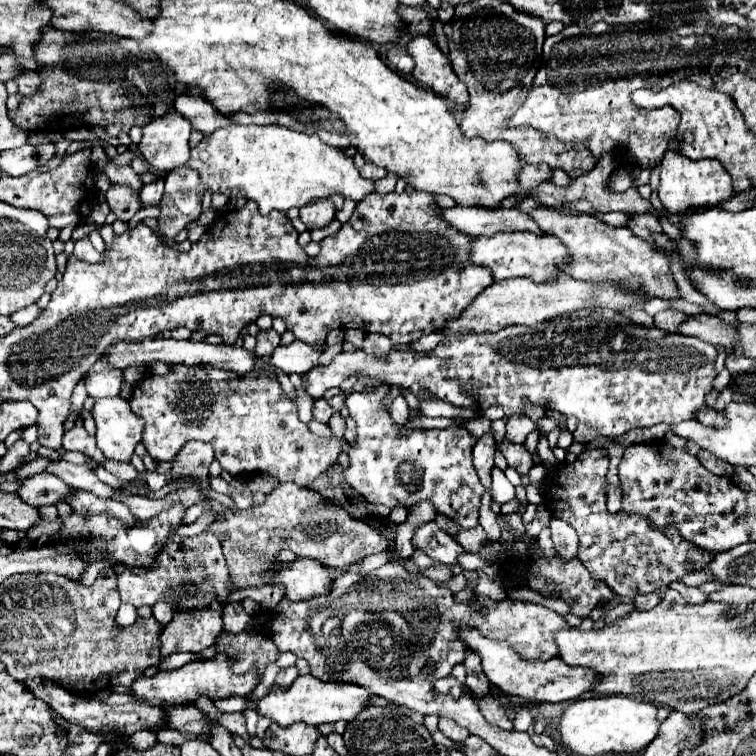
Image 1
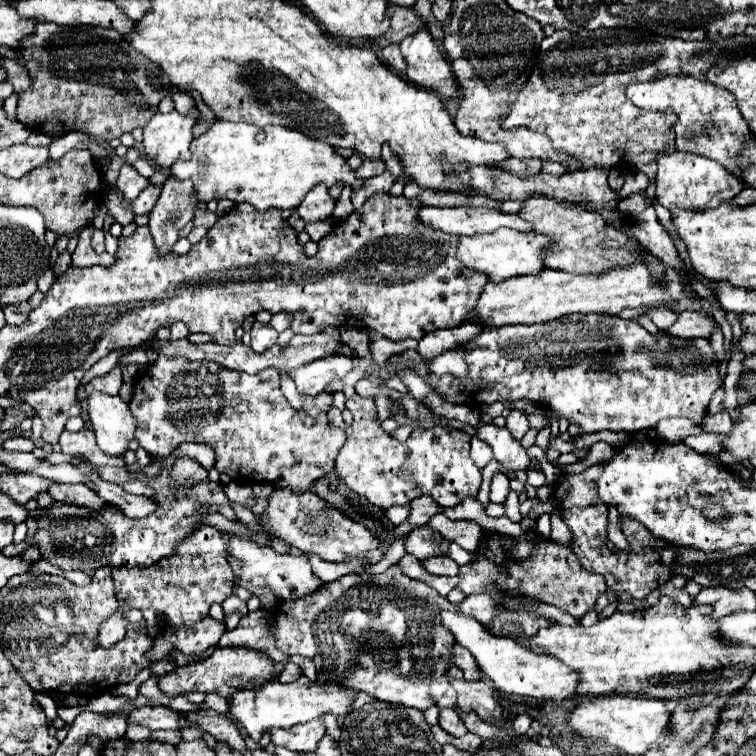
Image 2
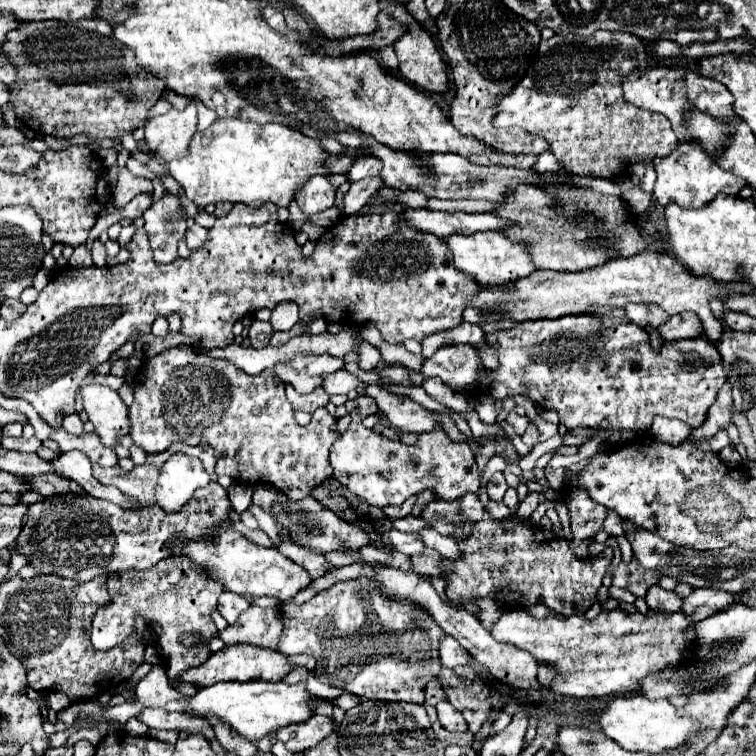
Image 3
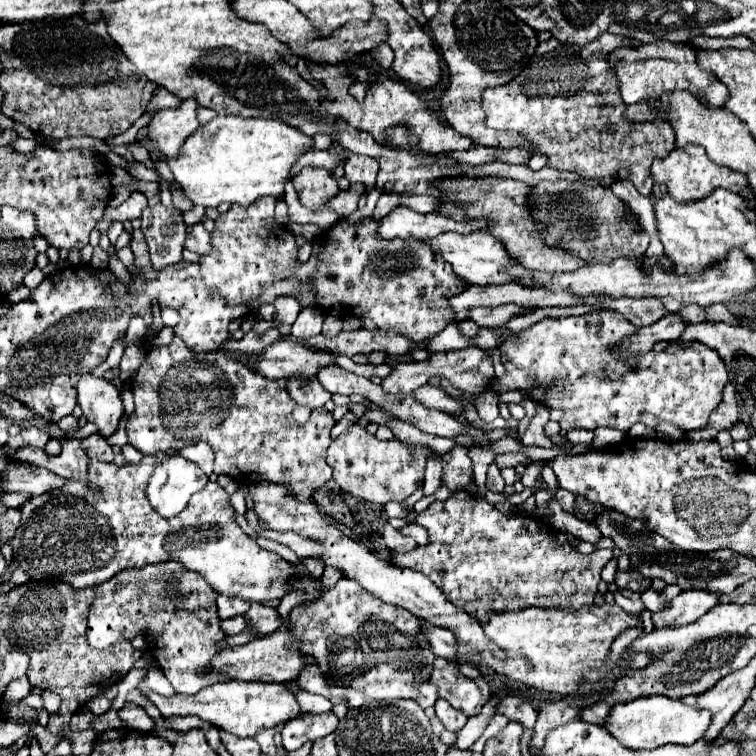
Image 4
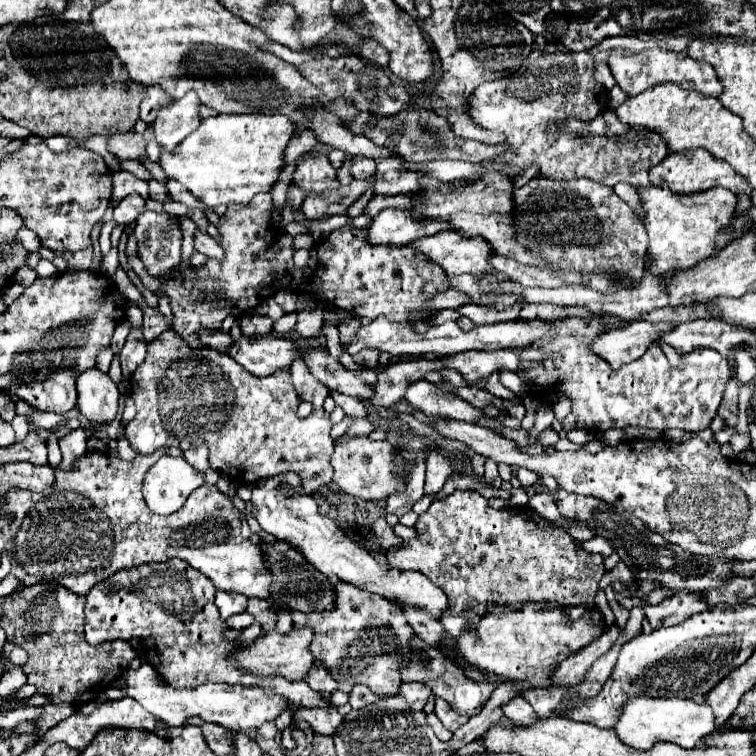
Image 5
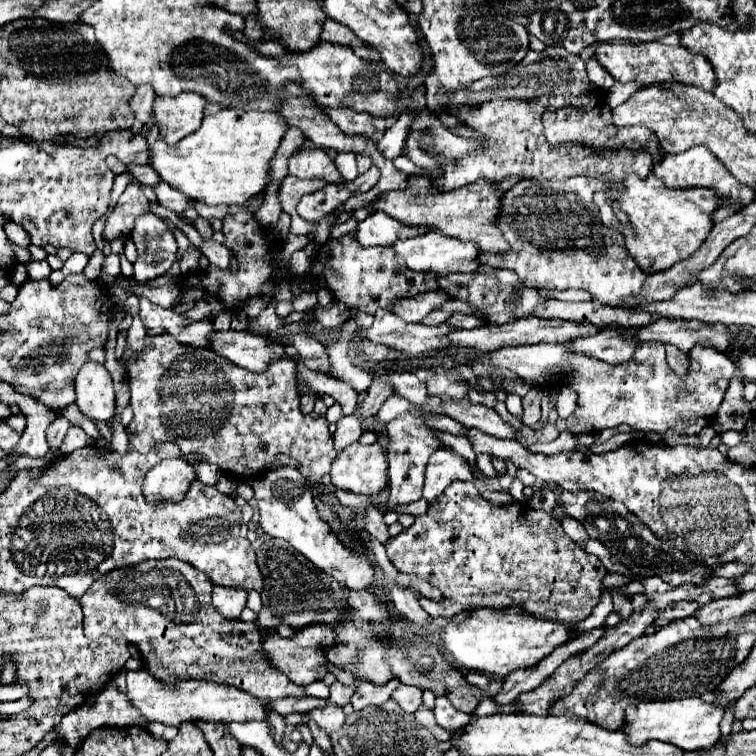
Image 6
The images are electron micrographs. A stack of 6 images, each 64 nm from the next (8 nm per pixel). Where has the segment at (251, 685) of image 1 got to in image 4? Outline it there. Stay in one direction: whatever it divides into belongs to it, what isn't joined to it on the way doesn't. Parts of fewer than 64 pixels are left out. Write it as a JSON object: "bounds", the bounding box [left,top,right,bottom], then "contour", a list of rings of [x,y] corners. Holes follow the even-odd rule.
{"bounds":[208,630,306,684],"contour":[[[278,630],[266,638],[256,638],[242,646],[226,646],[212,658],[212,662],[208,664],[208,672],[224,674],[226,678],[232,680],[262,680],[262,682],[278,682],[278,684],[288,682],[306,666],[306,660],[302,658],[300,652],[290,652],[284,646],[288,638],[290,638],[288,630]]]}

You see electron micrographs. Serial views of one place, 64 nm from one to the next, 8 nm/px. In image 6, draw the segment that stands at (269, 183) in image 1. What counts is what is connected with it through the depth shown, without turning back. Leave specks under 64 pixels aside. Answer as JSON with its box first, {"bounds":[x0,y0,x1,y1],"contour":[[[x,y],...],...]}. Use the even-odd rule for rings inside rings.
{"bounds":[152,108,288,206],"contour":[[[222,108],[216,114],[204,116],[202,126],[194,134],[182,138],[176,146],[168,146],[164,138],[158,138],[152,166],[166,184],[208,206],[244,204],[268,186],[270,160],[286,130],[288,124],[282,114]]]}

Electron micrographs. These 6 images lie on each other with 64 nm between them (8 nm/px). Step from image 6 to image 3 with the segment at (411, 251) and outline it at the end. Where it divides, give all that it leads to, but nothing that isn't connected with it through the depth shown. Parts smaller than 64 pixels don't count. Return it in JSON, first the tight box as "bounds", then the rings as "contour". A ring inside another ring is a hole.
{"bounds":[444,230,536,286],"contour":[[[502,230],[498,232],[476,232],[470,236],[462,234],[452,234],[444,238],[448,248],[452,250],[454,256],[454,266],[458,270],[464,270],[466,274],[476,276],[476,280],[482,286],[504,286],[512,280],[520,280],[536,270],[530,254],[528,254],[528,244],[524,242],[514,242],[510,240]]]}

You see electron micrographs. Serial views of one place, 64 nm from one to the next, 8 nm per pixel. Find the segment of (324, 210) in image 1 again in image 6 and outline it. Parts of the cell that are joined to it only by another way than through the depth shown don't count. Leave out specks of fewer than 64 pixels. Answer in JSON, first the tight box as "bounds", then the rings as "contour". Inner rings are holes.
{"bounds":[288,146,342,184],"contour":[[[308,146],[308,148],[298,150],[290,158],[288,168],[290,168],[290,176],[296,176],[296,178],[308,178],[308,180],[322,178],[326,184],[340,184],[342,182],[340,172],[336,170],[332,158],[322,148]]]}

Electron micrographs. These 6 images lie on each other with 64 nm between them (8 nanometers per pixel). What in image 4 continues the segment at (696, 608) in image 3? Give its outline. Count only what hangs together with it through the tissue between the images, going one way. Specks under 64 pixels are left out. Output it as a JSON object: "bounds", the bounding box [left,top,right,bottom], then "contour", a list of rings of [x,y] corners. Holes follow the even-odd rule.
{"bounds":[652,590,720,628],"contour":[[[686,590],[672,600],[672,606],[652,614],[652,622],[656,628],[670,628],[688,622],[696,622],[704,612],[712,610],[720,604],[720,592],[704,592],[704,590]]]}

